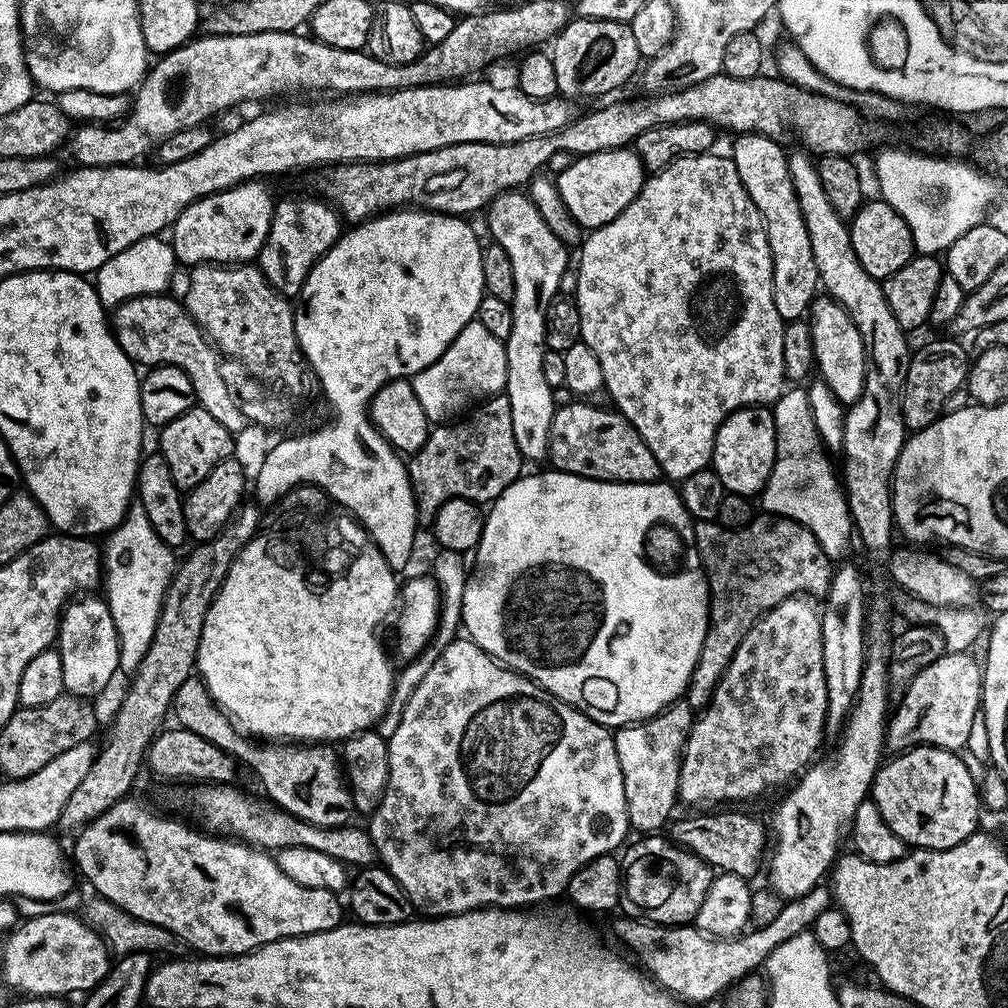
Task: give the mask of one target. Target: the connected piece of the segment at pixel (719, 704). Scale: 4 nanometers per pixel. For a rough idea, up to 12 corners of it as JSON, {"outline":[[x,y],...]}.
{"outline":[[783,600],[693,719],[683,803],[746,800],[826,736],[821,613]]}

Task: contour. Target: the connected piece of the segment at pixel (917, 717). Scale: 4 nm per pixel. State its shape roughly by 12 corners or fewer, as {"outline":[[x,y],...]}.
{"outline":[[949,652],[919,672],[886,724],[893,753],[963,749],[981,665]]}

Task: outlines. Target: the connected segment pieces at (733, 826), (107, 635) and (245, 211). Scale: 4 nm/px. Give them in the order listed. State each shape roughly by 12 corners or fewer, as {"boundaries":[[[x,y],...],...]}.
{"boundaries":[[[744,812],[692,816],[672,843],[713,869],[759,870],[764,828]],[[112,617],[60,618],[64,692],[93,698],[120,667]],[[260,182],[203,196],[171,225],[181,265],[259,257],[274,199]]]}

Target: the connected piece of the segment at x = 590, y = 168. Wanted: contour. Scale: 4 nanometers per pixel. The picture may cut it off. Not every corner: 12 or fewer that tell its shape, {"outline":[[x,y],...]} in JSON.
{"outline":[[631,147],[578,156],[555,177],[585,230],[634,202],[646,179]]}

